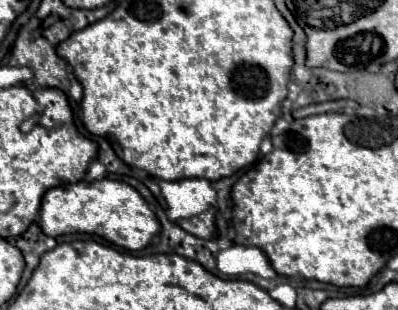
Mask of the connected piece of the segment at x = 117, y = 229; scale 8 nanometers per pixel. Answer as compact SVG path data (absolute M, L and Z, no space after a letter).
M95 180L95 182L75 182L51 188L43 196L41 204L41 230L47 236L61 234L97 234L103 240L125 248L125 250L141 250L145 248L153 236L159 234L161 224L153 210L147 206L143 196L129 184L121 180Z

